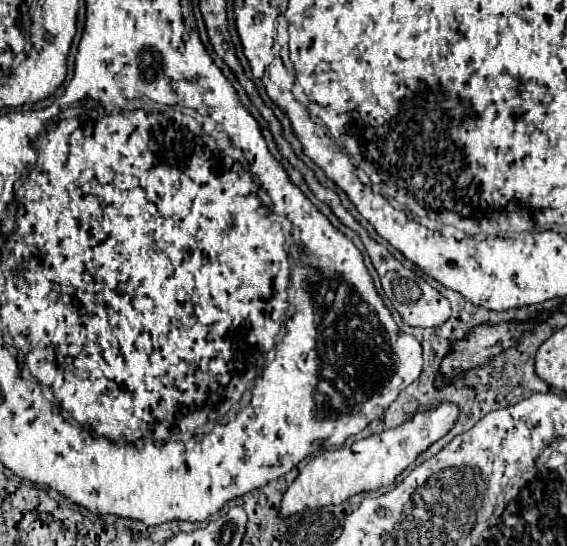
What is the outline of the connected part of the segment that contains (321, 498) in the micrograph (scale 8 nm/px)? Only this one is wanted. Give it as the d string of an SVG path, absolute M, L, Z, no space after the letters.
M441 404L435 410L425 410L415 414L413 420L393 430L385 430L381 434L357 440L351 446L325 450L323 454L313 458L299 472L295 482L287 488L281 502L281 518L289 518L305 510L317 510L321 506L341 504L343 500L355 494L389 486L395 480L395 476L399 476L409 464L413 464L423 450L427 450L435 440L439 440L453 428L457 416L459 410L455 404Z

